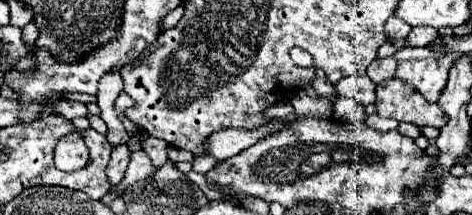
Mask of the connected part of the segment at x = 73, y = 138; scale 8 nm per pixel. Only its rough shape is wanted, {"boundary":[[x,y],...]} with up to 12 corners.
{"boundary":[[77,133],[59,139],[55,167],[77,171],[87,147]]}

